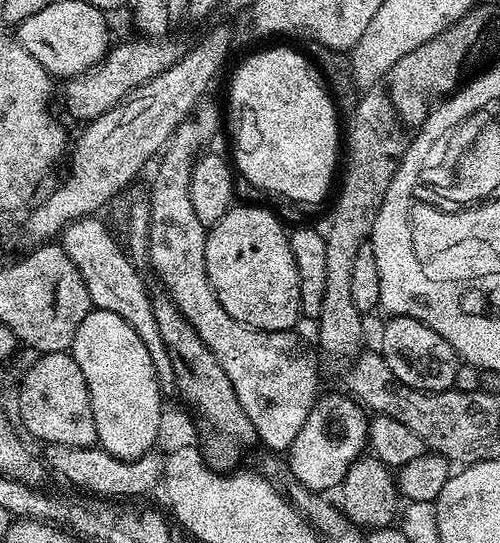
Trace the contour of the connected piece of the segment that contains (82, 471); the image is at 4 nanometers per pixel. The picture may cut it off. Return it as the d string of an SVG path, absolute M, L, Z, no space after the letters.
M47 444L42 447L42 457L46 465L55 474L60 474L67 482L80 486L87 494L96 494L99 498L119 498L115 500L135 500L138 494L147 494L158 487L163 480L163 458L158 453L141 454L137 458L118 458L105 452L102 446L66 446L65 444Z

